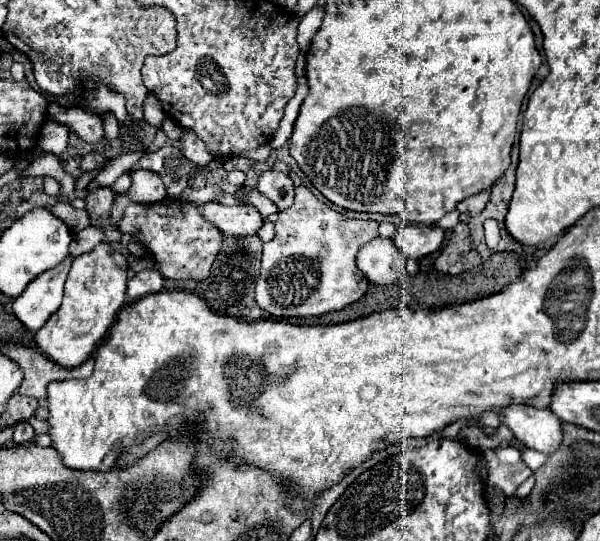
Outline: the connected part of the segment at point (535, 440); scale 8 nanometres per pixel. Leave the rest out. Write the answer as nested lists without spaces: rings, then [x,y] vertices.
[[[510,404],[500,410],[500,418],[502,418],[502,424],[506,424],[524,446],[538,450],[542,454],[552,454],[562,442],[562,422],[548,408],[540,410],[528,404]]]

